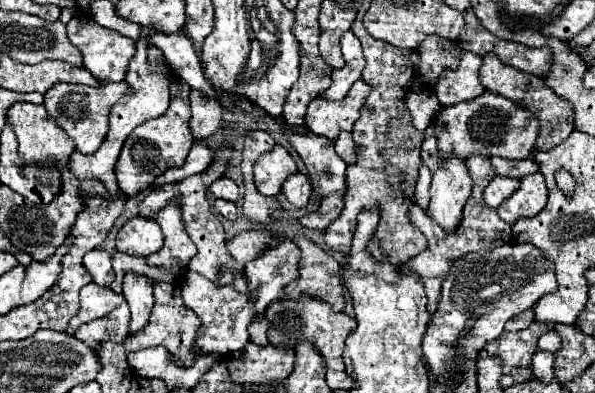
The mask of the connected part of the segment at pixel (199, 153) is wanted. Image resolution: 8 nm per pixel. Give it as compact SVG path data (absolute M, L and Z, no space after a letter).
M195 139L193 147L191 147L191 151L189 151L189 155L187 155L185 165L181 165L181 167L177 167L177 169L165 171L155 183L157 183L157 185L163 185L163 183L171 183L171 181L181 181L181 179L185 179L185 177L189 177L189 175L203 173L203 171L209 167L209 163L211 163L211 151L207 149L205 141L197 141L197 139Z

